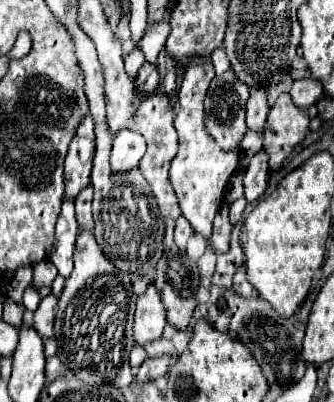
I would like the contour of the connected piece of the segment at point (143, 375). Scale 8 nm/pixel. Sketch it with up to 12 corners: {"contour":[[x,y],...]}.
{"contour":[[170,356],[148,358],[140,366],[138,384],[166,376]]}

